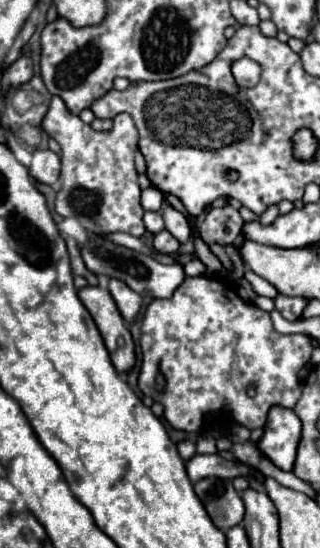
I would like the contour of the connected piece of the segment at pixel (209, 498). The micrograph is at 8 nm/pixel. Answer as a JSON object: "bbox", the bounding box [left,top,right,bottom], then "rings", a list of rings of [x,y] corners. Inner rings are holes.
{"bbox":[194,478,244,530],"rings":[[[202,478],[194,484],[198,498],[202,500],[212,522],[222,530],[230,530],[242,524],[244,502],[230,480],[222,478]]]}

